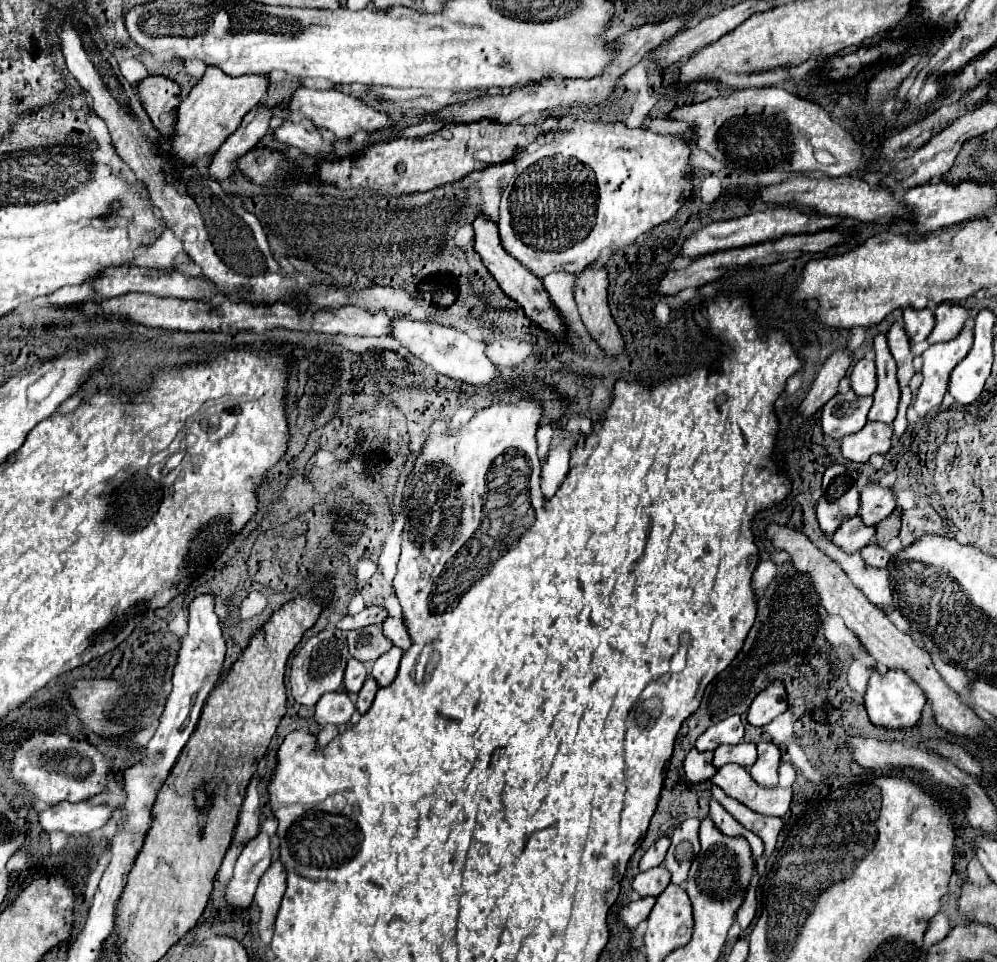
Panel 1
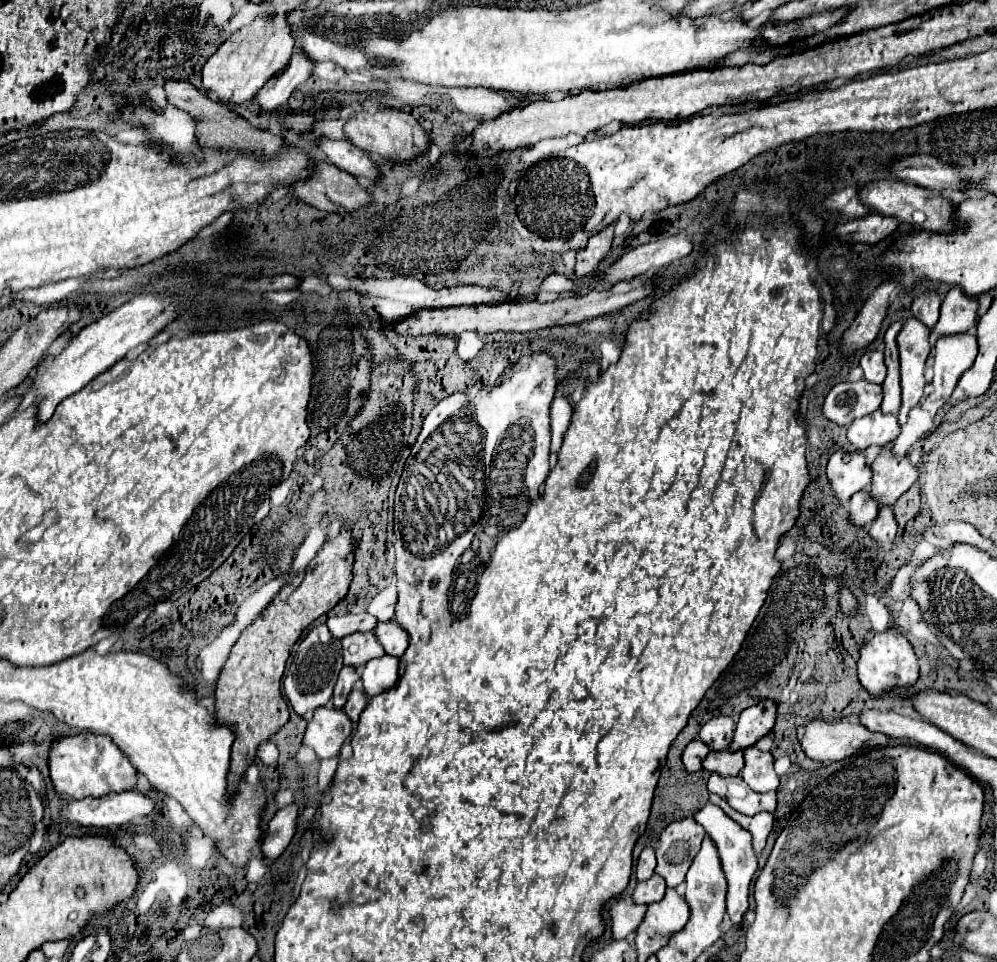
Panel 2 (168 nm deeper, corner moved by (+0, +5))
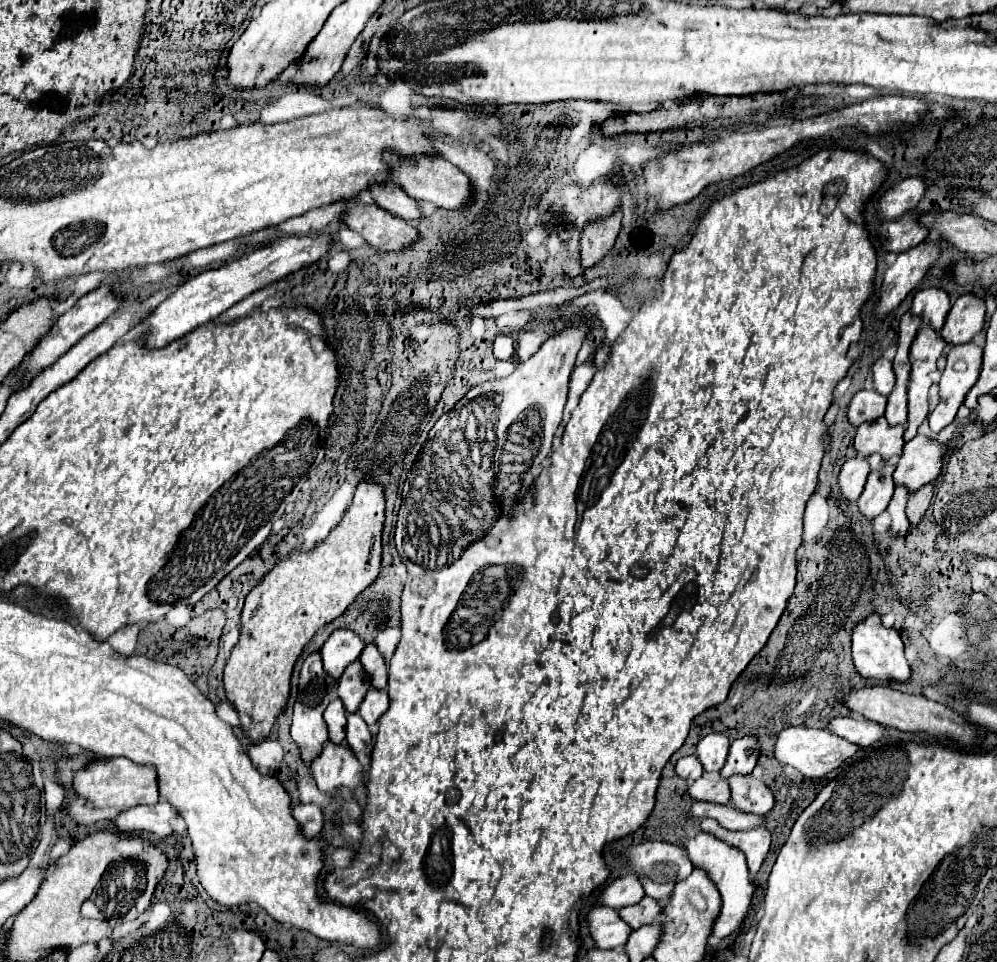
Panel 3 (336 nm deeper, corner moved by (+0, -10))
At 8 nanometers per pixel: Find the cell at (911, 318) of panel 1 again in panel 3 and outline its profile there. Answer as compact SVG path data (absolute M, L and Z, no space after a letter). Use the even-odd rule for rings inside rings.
M926 288L926 290L916 292L910 312L912 312L912 316L922 318L936 332L940 332L944 326L944 318L948 314L948 310L950 310L948 294L938 290L938 288Z

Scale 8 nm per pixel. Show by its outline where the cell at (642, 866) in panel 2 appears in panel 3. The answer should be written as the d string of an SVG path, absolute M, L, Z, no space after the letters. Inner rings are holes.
M628 874L622 876L618 880L614 880L600 896L600 904L602 906L610 906L610 908L624 908L630 904L638 904L644 898L644 888L642 882L636 874Z

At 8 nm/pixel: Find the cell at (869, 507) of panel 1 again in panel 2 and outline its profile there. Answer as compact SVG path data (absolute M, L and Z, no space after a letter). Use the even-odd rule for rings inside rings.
M890 443L882 447L872 463L872 483L868 485L868 491L878 505L894 505L898 497L914 485L918 475L918 467L910 463L910 457L896 457Z

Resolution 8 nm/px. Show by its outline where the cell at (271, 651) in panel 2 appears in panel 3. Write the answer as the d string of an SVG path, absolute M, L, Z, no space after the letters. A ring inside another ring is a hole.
M360 482L350 508L330 536L310 552L292 552L246 596L240 640L224 668L224 690L240 718L240 730L258 744L268 738L290 694L292 668L312 636L356 600L380 572L380 536L384 526L384 494L374 482Z

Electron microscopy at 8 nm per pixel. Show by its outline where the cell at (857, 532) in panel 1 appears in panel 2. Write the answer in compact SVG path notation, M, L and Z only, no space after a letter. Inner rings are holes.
M858 491L850 499L850 519L856 527L864 527L866 523L874 521L878 515L878 505L874 505L874 499L870 499L868 491Z

